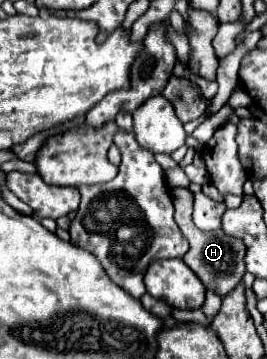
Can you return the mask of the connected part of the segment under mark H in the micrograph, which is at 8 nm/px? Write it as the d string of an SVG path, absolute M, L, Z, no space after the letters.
M173 188L171 190L171 196L173 196L173 202L175 202L175 222L179 224L183 236L189 240L191 248L189 252L183 256L183 262L199 276L199 280L205 284L207 290L213 290L213 292L207 292L207 300L203 304L203 312L207 314L209 320L213 320L213 316L217 314L219 306L221 306L221 296L229 294L243 278L245 274L245 262L243 262L243 256L245 256L245 246L241 240L237 238L231 238L227 236L225 232L221 230L215 230L215 232L201 232L199 228L195 228L193 220L191 220L191 210L193 210L193 198L191 198L191 192L187 188Z

